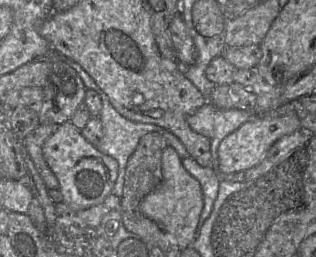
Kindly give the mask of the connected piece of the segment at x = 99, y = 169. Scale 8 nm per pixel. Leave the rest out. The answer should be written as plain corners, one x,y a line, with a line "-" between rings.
70,122
56,126
52,135
45,141
43,157
56,176
62,194
62,202
72,209
83,210
102,203
112,193
118,176
117,161
98,151
89,143
80,130

